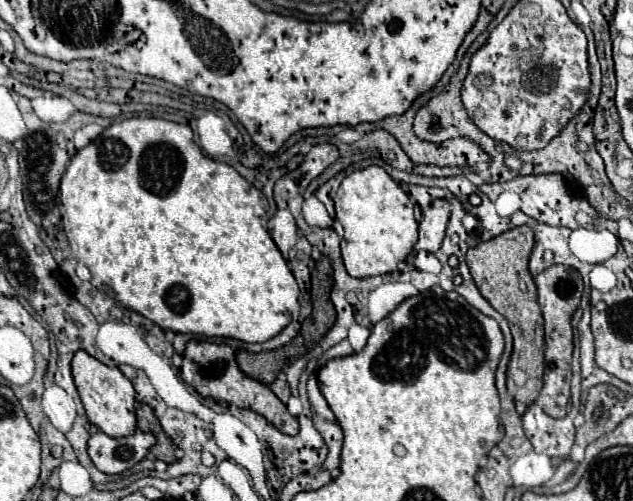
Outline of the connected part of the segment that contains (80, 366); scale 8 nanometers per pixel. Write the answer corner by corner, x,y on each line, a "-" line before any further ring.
78,351
72,359
72,377
90,423
94,423
110,437
126,437
136,431
134,387
118,367
108,367
92,355
88,355
86,351

